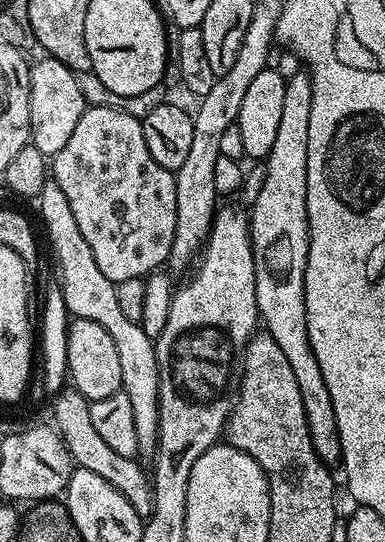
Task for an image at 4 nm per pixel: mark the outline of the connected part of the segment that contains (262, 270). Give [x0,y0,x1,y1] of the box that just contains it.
[248,70,342,465]

